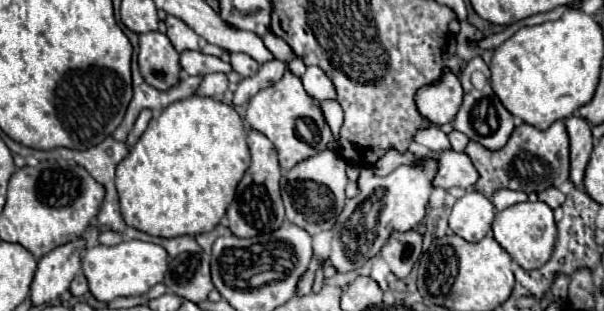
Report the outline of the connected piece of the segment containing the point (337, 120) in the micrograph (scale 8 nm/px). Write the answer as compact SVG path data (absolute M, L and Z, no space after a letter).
M327 100L321 104L323 108L323 114L325 114L325 120L333 132L333 138L339 138L339 128L343 124L343 110L341 106L335 102L335 100Z

